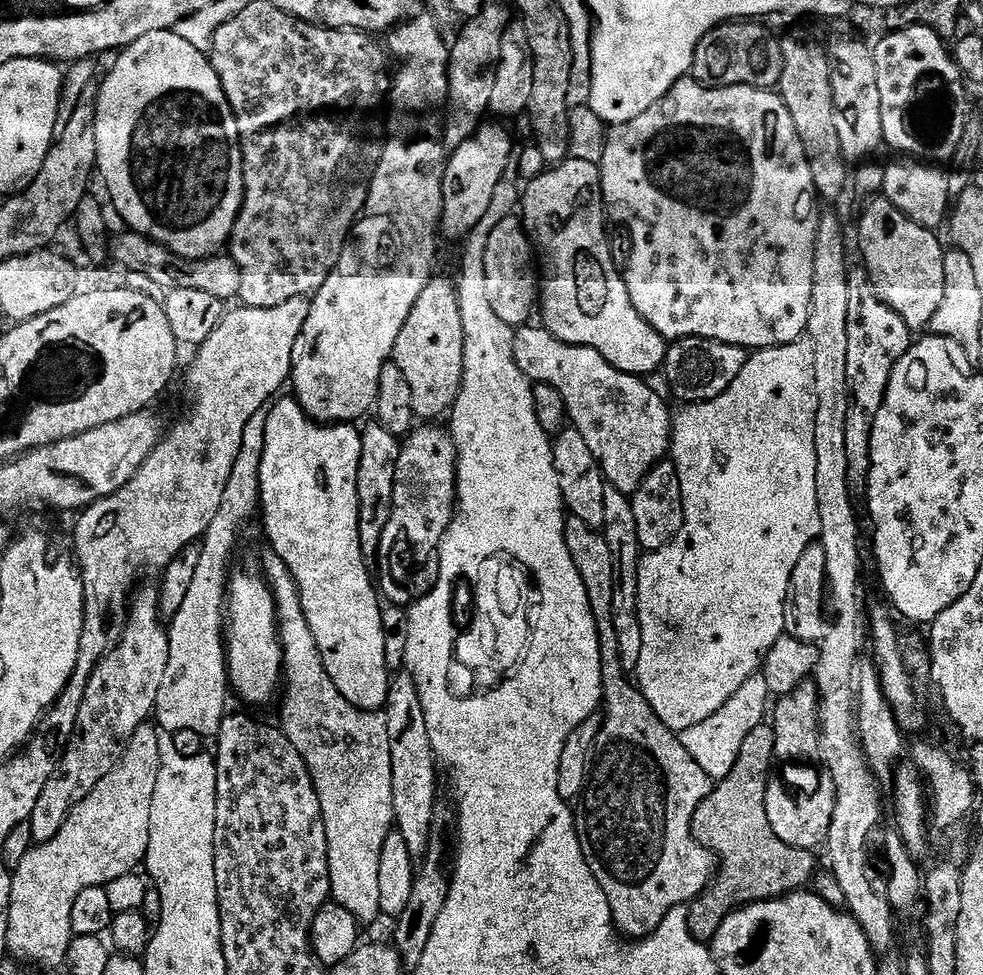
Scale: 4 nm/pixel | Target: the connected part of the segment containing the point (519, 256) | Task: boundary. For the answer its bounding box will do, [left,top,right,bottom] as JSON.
[486,214,541,326]

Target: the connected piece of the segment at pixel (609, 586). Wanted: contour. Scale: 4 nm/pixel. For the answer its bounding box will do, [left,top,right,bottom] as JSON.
[564,515,718,938]

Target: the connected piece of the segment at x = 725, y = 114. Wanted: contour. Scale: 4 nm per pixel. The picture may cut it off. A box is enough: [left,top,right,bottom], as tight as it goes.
[600,78,822,350]

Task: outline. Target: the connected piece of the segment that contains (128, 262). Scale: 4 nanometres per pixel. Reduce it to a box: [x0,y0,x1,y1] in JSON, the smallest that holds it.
[110,230,242,302]

